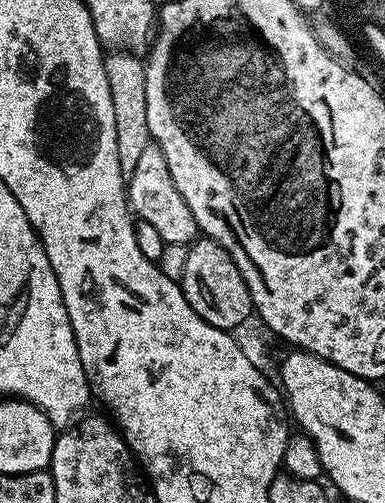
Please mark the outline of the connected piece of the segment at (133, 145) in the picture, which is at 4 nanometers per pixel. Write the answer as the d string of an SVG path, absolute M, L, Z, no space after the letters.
M110 50L104 59L107 85L111 92L114 108L116 147L118 148L119 169L128 181L134 174L144 148L150 145L152 137L147 126L146 71L144 60L125 50Z

